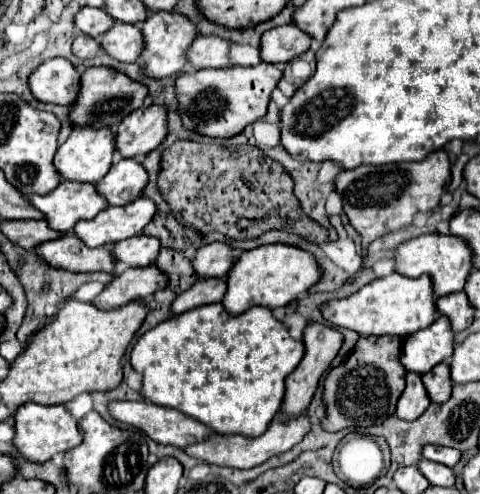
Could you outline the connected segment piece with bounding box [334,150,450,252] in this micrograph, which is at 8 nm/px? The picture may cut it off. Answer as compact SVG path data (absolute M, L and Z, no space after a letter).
M436 150L420 162L388 164L386 168L354 168L354 172L340 172L334 178L336 192L342 198L344 212L350 224L360 232L364 252L372 240L390 230L398 230L412 222L418 210L432 210L440 204L442 194L450 184L450 160L444 150Z

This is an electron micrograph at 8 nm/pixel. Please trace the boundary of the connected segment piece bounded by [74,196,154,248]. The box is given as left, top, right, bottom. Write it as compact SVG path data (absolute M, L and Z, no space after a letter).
M140 196L138 200L126 206L106 208L98 212L92 220L80 220L74 226L74 234L86 246L98 248L140 234L142 228L152 220L152 216L154 216L154 202Z

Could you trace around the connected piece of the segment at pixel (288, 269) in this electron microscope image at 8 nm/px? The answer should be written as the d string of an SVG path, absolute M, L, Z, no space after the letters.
M268 244L240 254L234 266L226 276L226 296L222 298L222 306L230 316L238 316L246 312L250 306L266 306L270 310L286 306L296 300L298 294L306 292L320 278L320 268L316 260L294 246L286 244Z

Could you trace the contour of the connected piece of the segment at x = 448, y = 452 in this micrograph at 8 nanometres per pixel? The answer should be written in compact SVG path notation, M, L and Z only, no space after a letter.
M426 444L426 446L422 448L422 458L452 468L452 466L460 460L460 452L454 452L454 448L446 448L446 446Z

